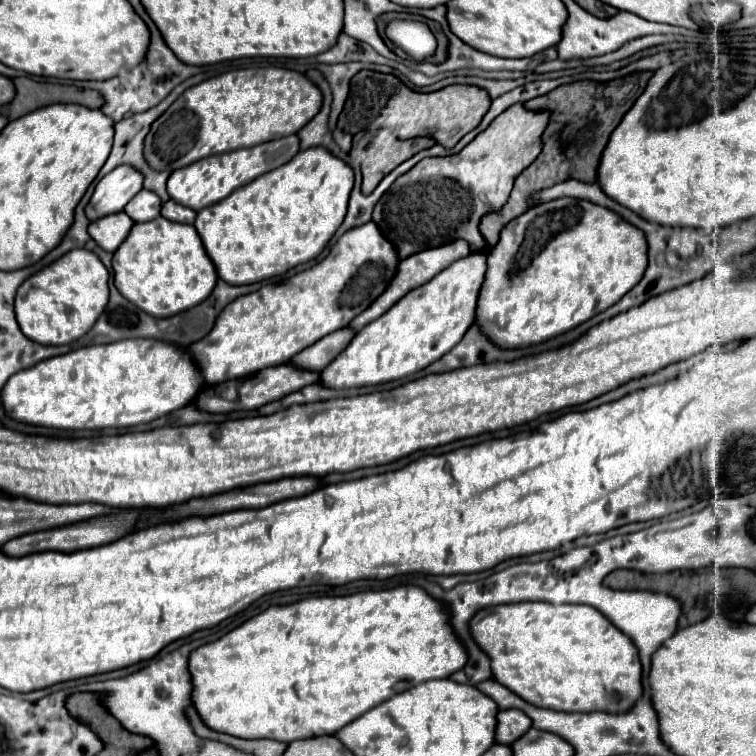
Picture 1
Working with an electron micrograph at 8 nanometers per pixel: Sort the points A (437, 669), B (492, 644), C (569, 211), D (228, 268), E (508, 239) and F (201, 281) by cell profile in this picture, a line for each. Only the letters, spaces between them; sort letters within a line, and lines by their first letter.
A
B
C E
D
F

